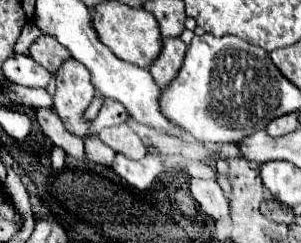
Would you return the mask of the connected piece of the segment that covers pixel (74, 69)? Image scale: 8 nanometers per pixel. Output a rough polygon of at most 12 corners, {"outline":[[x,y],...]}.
{"outline":[[73,57],[57,71],[53,109],[65,127],[87,135],[83,111],[95,97]]}

